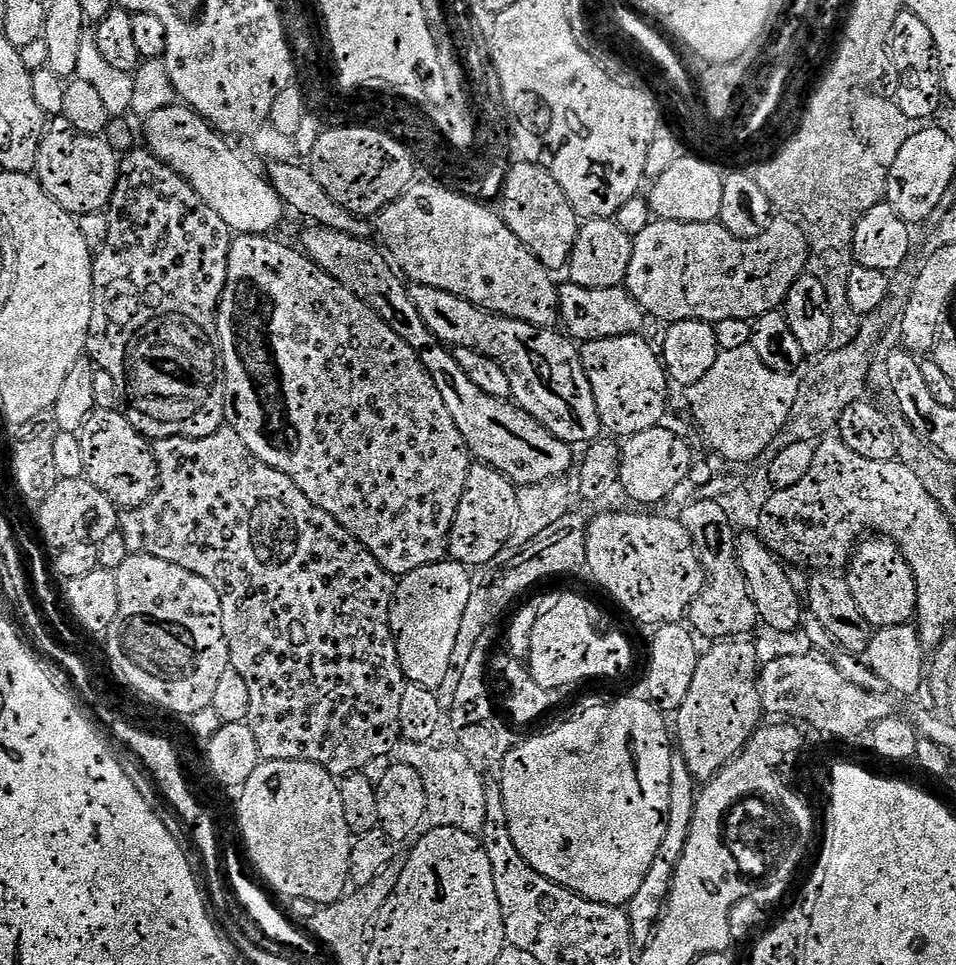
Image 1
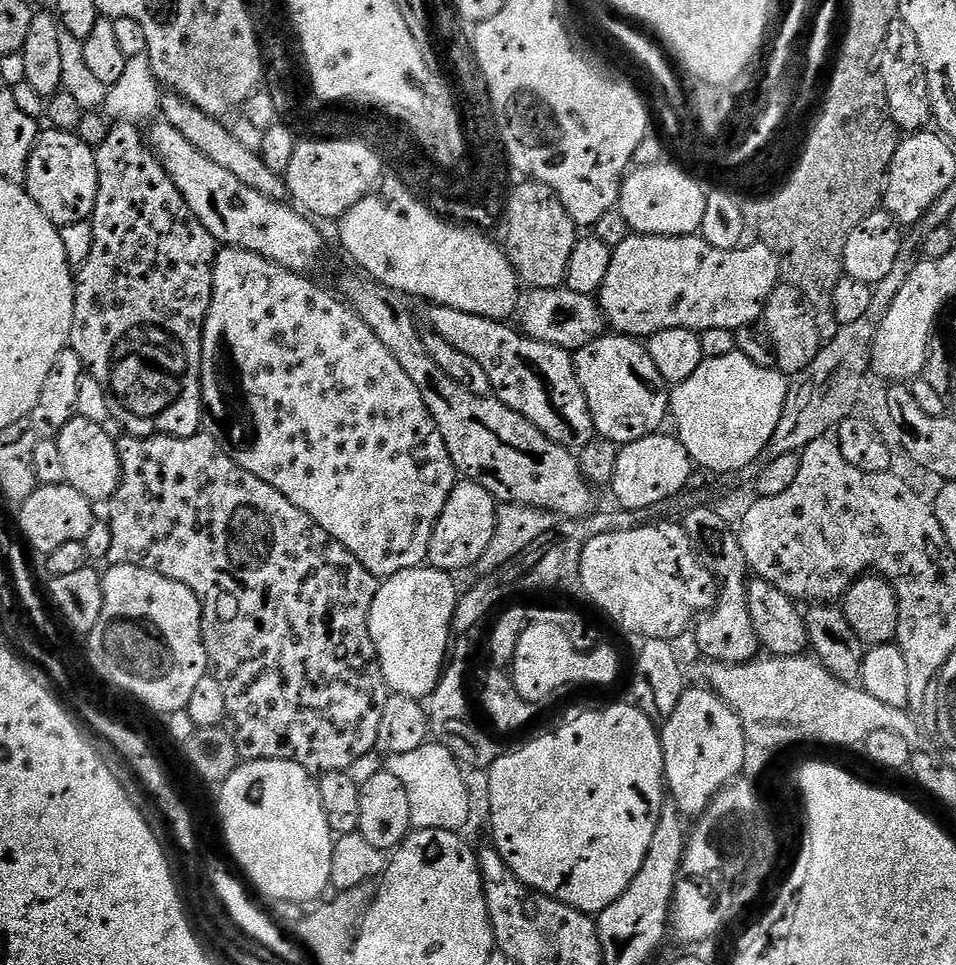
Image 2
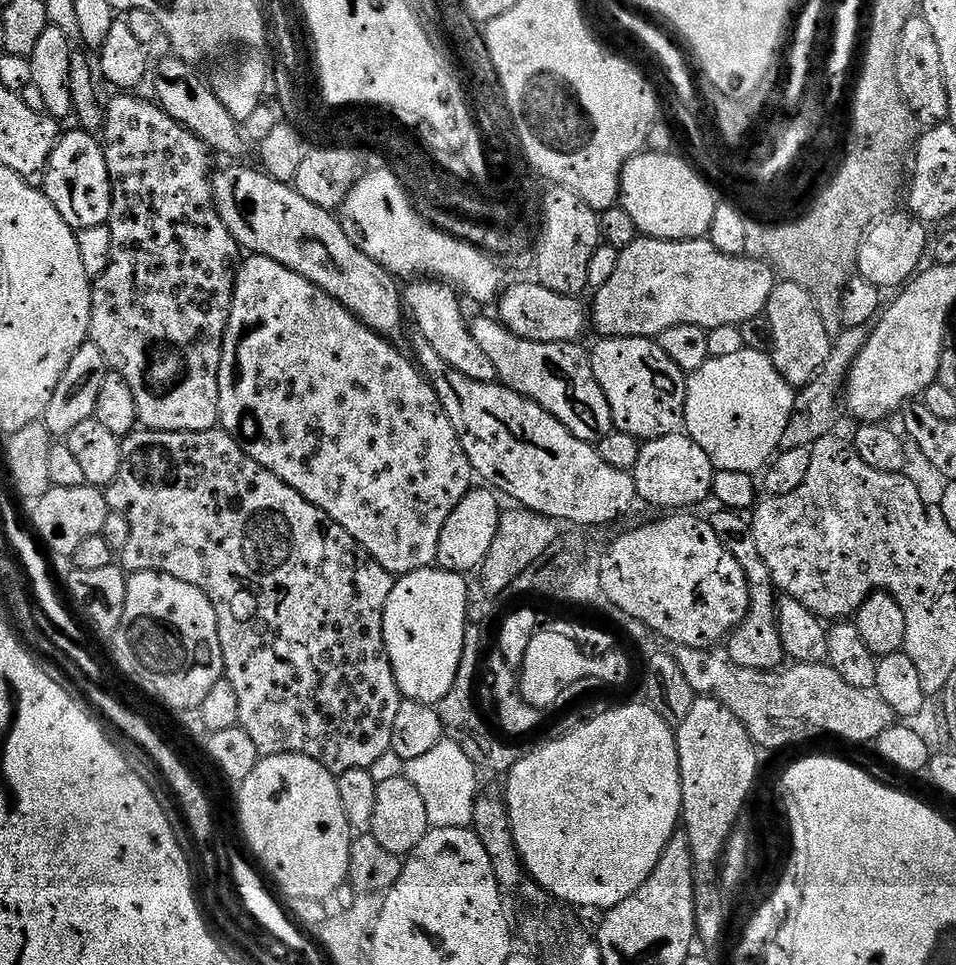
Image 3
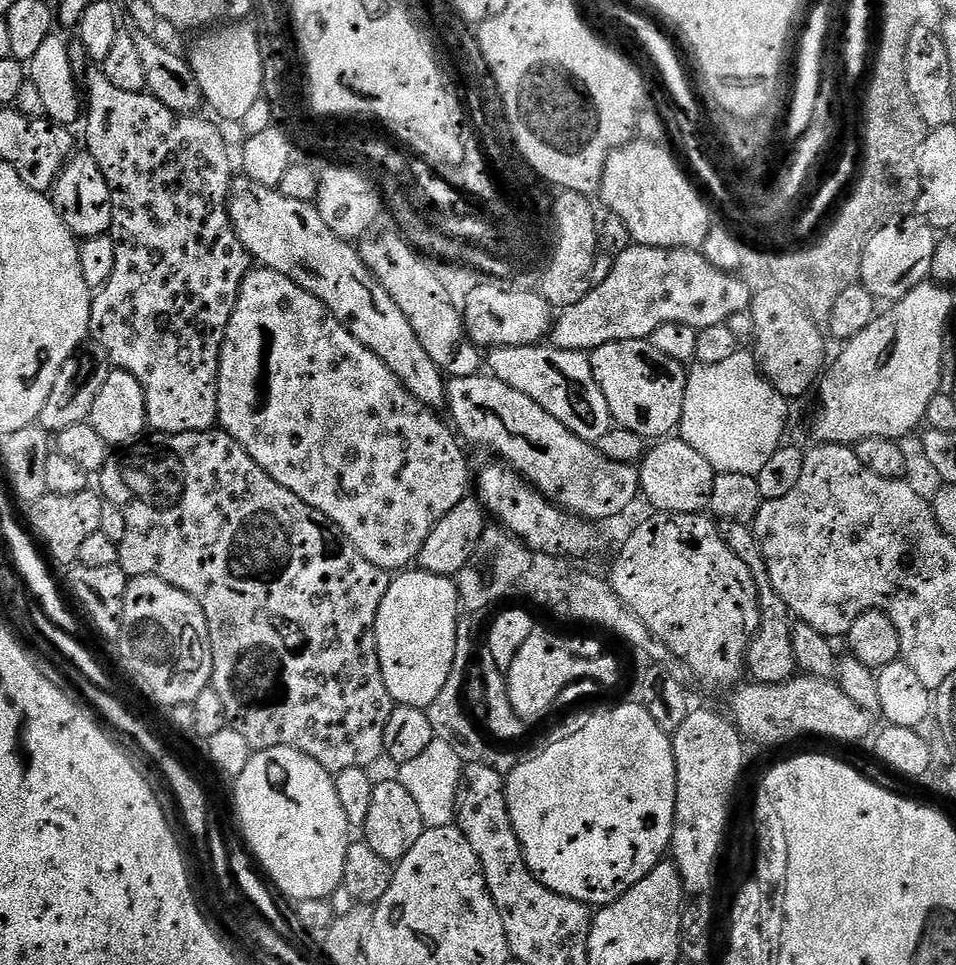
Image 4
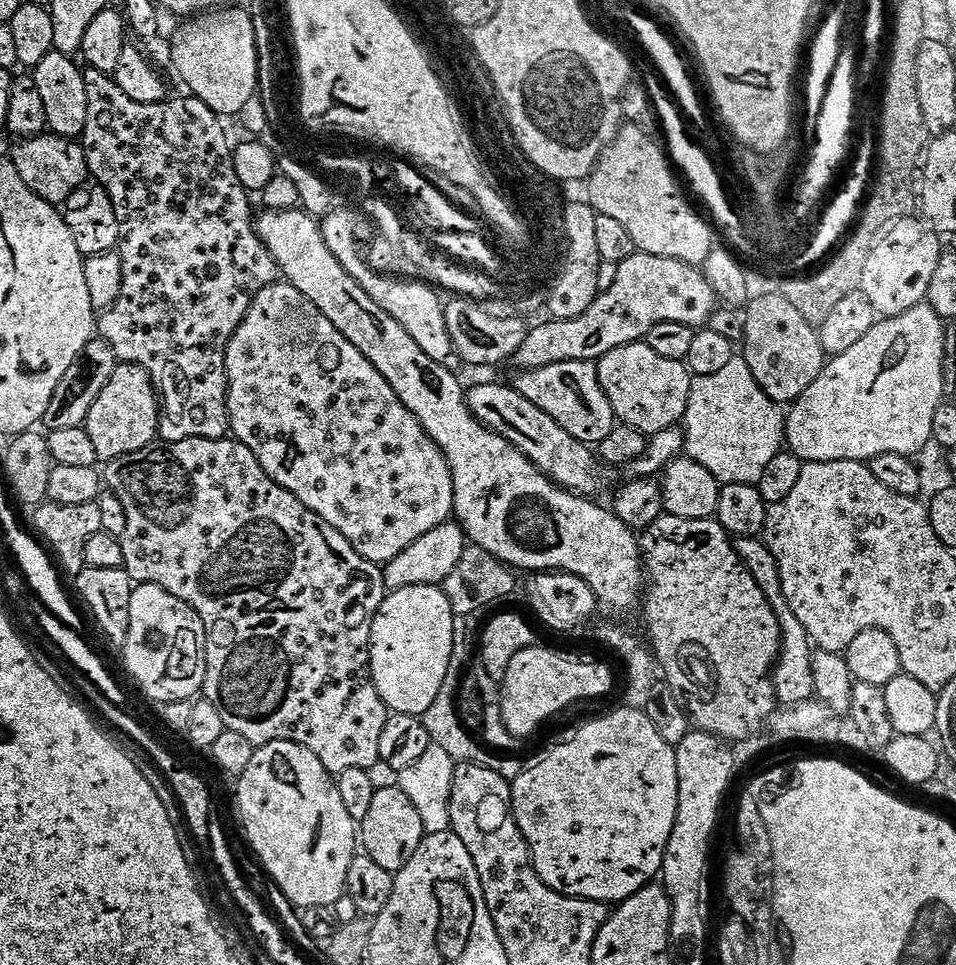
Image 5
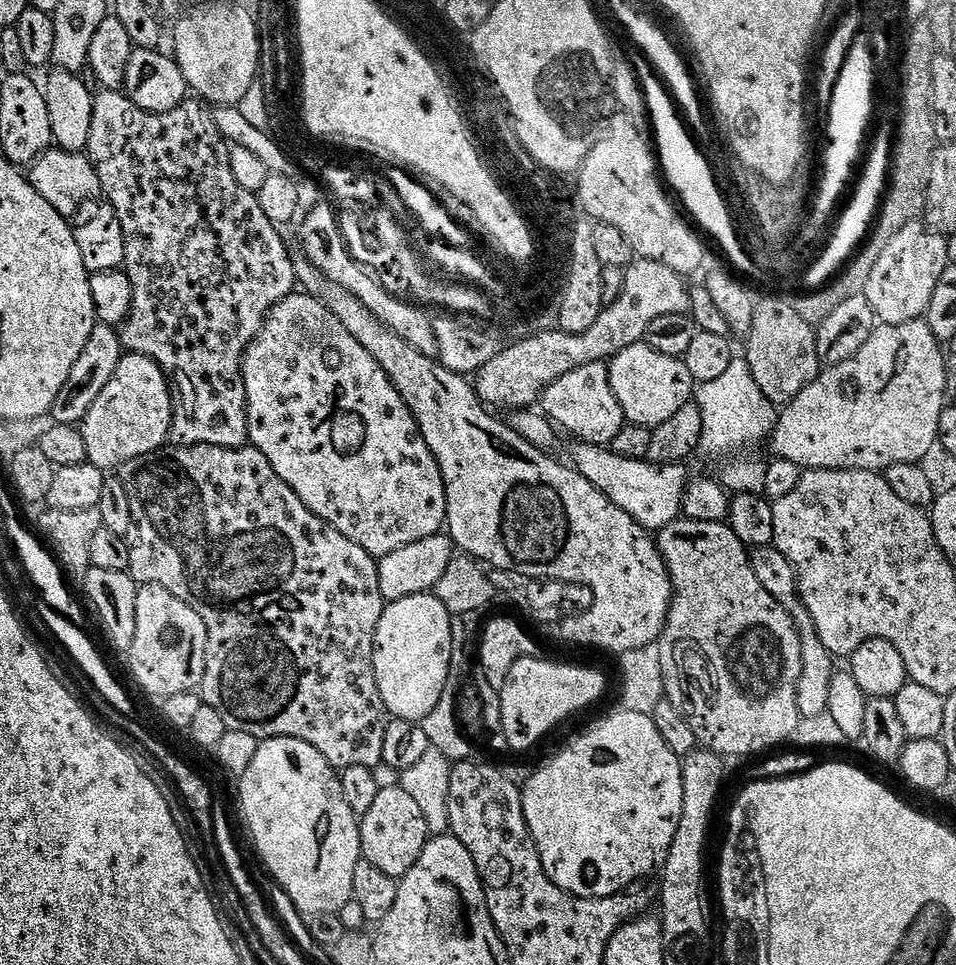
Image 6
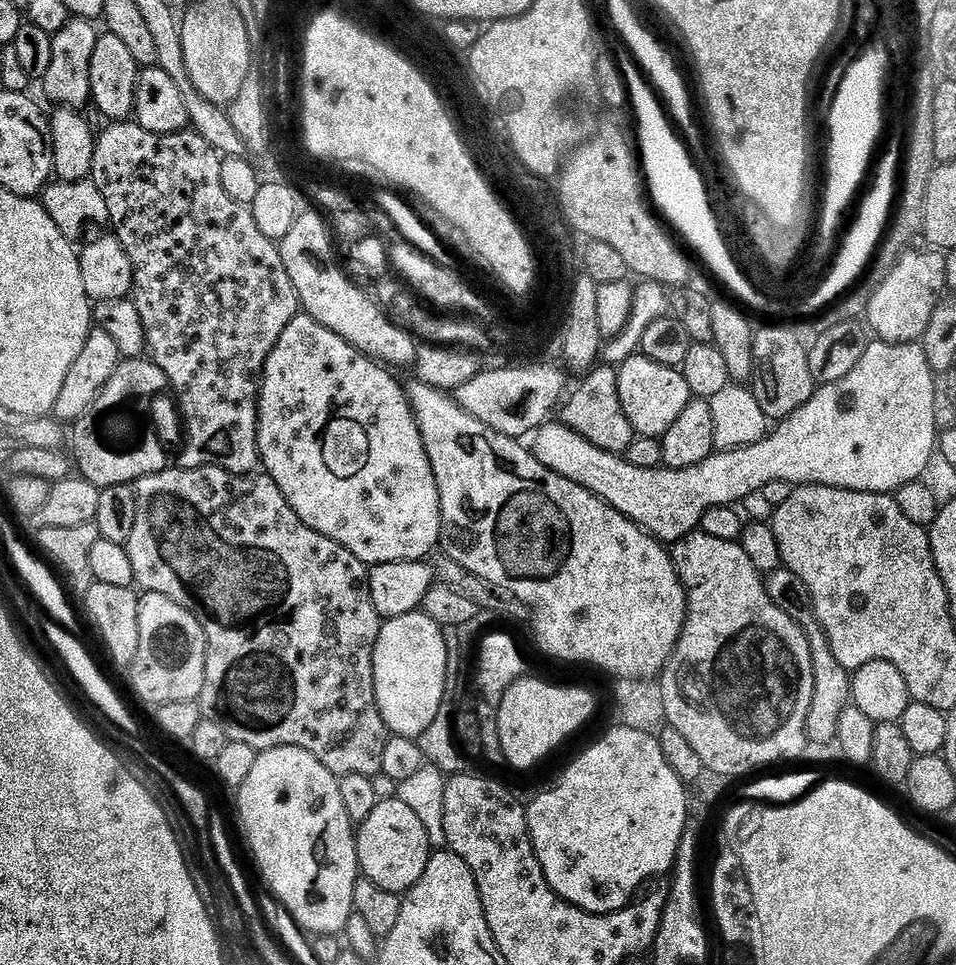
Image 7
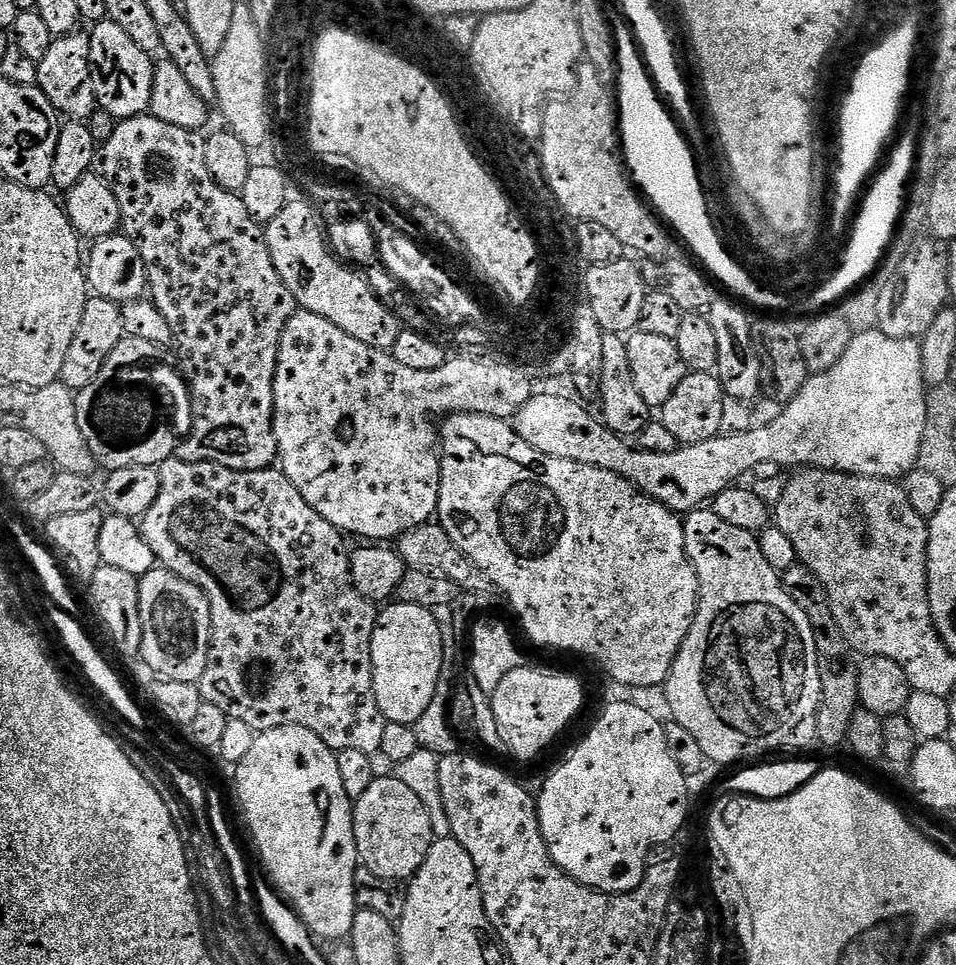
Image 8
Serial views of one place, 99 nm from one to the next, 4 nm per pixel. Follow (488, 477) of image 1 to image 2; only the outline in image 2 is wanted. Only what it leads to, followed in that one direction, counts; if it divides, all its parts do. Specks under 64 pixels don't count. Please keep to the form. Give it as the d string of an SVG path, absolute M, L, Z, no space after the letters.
M461 479L450 494L442 510L440 520L432 535L432 545L428 548L427 563L444 572L459 573L459 568L479 565L494 538L497 520L498 501L484 484L475 484L472 480Z

